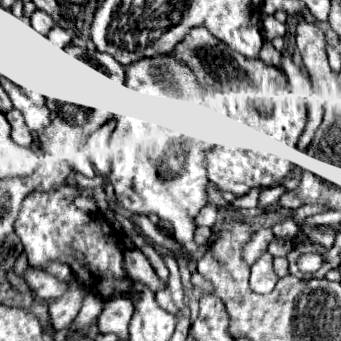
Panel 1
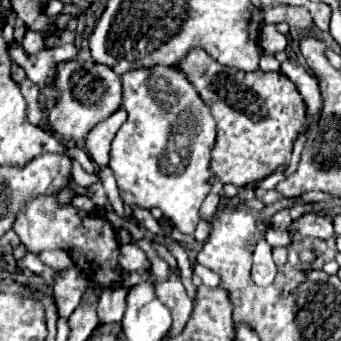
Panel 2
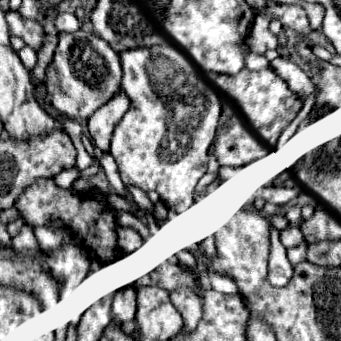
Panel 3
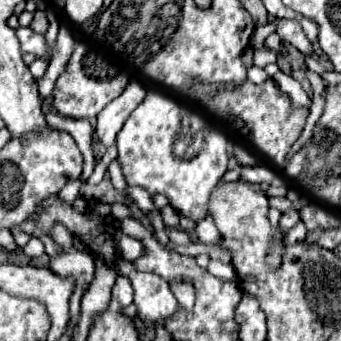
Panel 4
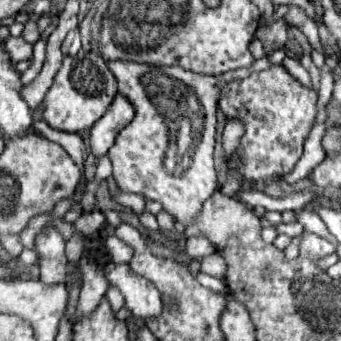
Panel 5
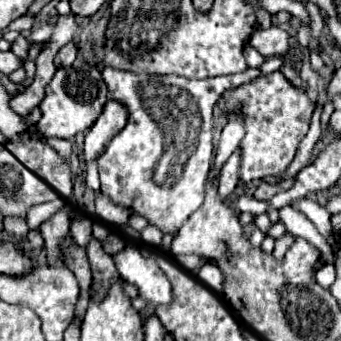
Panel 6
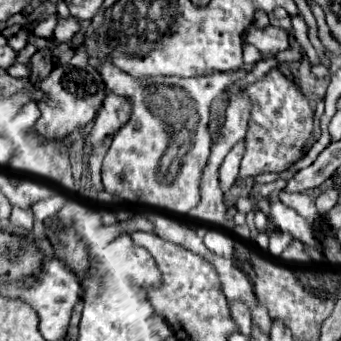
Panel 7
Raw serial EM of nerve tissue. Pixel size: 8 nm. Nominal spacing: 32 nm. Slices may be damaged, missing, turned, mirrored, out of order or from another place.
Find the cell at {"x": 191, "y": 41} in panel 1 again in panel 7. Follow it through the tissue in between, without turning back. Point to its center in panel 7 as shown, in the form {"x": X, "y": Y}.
{"x": 282, "y": 121}

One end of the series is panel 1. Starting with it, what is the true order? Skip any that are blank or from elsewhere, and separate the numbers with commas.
1, 2, 3, 4, 5, 6, 7

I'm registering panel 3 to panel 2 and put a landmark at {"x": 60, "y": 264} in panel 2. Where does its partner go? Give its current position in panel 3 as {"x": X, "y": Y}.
{"x": 59, "y": 245}

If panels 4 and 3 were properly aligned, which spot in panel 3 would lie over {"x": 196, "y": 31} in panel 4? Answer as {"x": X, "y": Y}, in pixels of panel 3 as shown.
{"x": 183, "y": 25}

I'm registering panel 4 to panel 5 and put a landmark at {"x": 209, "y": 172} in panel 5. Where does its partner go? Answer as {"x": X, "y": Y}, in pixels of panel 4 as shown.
{"x": 221, "y": 154}

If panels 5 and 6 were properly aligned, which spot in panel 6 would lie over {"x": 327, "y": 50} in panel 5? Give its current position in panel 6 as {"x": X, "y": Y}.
{"x": 327, "y": 59}

